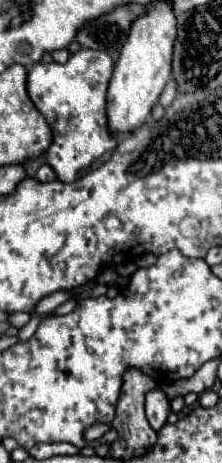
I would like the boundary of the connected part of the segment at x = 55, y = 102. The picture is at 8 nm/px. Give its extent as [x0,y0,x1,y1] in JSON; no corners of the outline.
[27,49,117,181]

